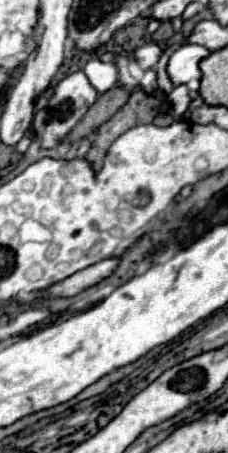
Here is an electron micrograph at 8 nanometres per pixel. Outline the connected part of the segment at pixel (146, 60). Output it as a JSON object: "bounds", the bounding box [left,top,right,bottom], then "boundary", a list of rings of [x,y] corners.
{"bounds":[135,44,161,70],"boundary":[[[147,44],[147,46],[141,46],[135,50],[135,60],[143,70],[155,68],[159,56],[161,56],[161,48],[157,44]]]}

